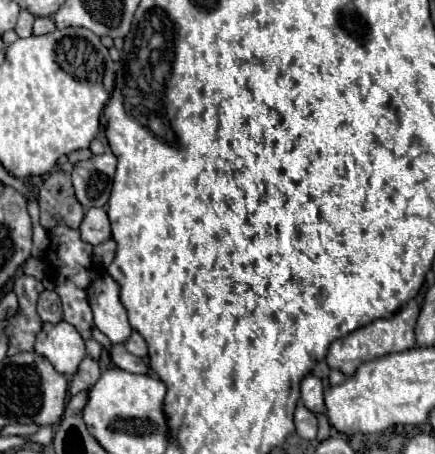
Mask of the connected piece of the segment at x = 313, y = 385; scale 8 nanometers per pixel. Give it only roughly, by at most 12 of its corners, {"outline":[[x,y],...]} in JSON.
{"outline":[[317,376],[301,380],[301,402],[313,412],[325,410]]}

